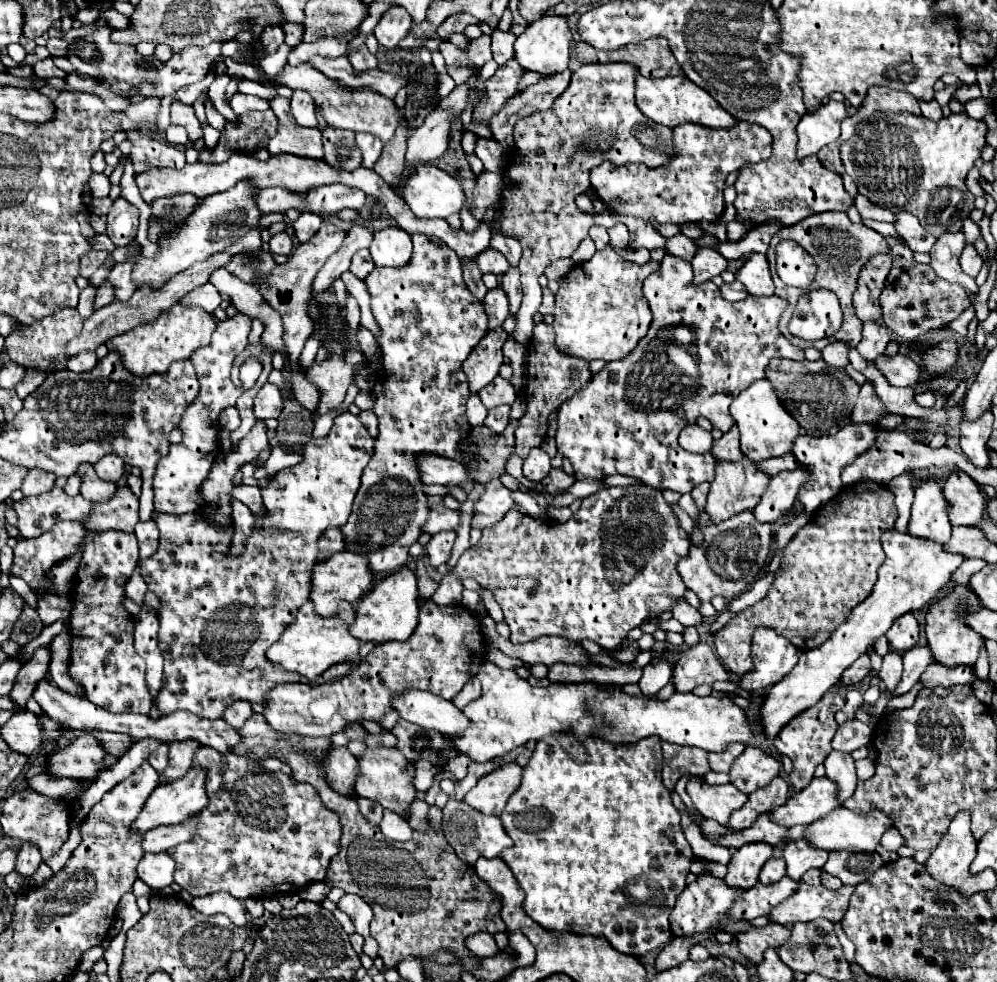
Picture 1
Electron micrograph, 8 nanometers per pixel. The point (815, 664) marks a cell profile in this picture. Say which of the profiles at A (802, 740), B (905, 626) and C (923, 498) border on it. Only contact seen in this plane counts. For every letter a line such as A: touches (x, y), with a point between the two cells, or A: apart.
A: touches (804, 709)
B: touches (895, 620)
C: touches (926, 538)

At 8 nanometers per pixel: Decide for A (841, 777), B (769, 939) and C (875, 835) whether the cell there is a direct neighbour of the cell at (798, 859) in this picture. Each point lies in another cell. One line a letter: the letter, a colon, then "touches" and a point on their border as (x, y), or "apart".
A: apart
B: apart
C: touches (815, 845)

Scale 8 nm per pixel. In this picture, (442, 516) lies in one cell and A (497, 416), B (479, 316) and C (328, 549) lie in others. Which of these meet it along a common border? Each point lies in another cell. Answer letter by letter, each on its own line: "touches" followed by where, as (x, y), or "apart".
A: apart
B: touches (427, 520)
C: apart

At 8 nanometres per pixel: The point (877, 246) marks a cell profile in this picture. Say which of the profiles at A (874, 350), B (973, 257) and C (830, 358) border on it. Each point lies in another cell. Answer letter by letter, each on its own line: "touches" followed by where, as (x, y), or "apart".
A: touches (861, 334)
B: apart
C: touches (843, 341)

